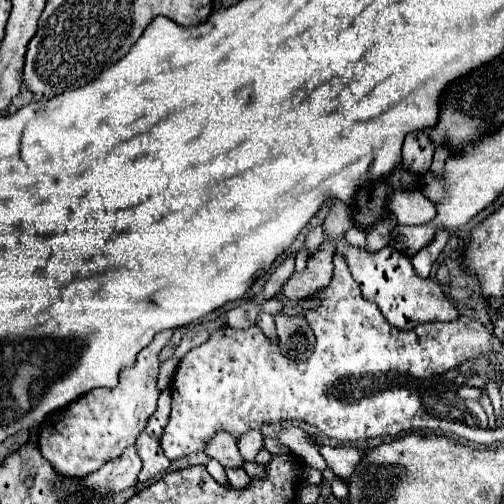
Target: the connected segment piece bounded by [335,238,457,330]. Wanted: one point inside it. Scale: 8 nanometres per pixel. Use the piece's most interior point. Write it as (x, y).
(385, 277)

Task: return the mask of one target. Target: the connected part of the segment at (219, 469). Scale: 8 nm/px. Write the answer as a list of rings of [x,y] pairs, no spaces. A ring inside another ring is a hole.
[[[209,460],[209,464],[207,464],[207,470],[209,470],[209,474],[221,484],[221,486],[225,486],[225,488],[229,488],[229,480],[227,480],[227,474],[225,474],[225,468],[217,462],[217,460]]]

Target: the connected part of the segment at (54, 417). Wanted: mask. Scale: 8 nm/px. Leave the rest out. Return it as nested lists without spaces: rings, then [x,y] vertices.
[[[165,330],[145,346],[133,366],[119,372],[119,384],[115,388],[95,388],[79,400],[71,402],[67,408],[61,408],[47,416],[39,430],[39,450],[51,466],[63,476],[89,476],[99,470],[103,464],[121,456],[127,446],[135,444],[139,432],[145,430],[147,420],[157,408],[159,388],[159,352],[173,336],[173,330]]]

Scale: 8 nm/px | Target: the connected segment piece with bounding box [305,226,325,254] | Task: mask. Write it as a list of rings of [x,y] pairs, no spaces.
[[[319,226],[319,228],[315,228],[315,230],[311,230],[311,234],[307,236],[307,240],[305,240],[305,246],[309,248],[309,252],[313,254],[317,248],[319,248],[319,244],[323,242],[325,238],[323,238],[323,228]]]

